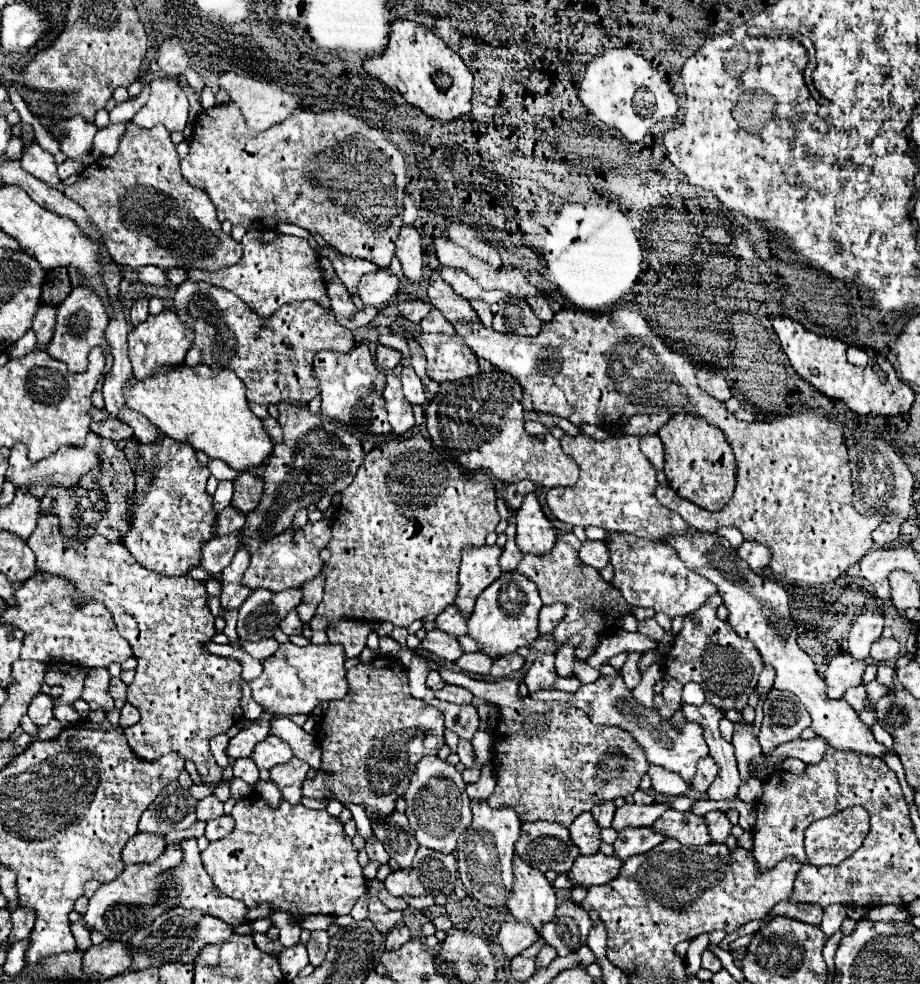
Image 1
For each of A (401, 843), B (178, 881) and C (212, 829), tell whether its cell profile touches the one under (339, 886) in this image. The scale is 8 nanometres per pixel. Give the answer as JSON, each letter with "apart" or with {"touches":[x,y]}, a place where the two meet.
{"A":"apart","B":{"touches":[220,890]},"C":{"touches":[227,833]}}

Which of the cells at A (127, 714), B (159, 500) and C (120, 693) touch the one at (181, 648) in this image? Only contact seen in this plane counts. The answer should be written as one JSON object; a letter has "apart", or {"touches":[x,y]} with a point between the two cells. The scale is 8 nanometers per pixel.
{"A":{"touches":[138,711]},"B":{"touches":[147,567]},"C":{"touches":[126,693]}}

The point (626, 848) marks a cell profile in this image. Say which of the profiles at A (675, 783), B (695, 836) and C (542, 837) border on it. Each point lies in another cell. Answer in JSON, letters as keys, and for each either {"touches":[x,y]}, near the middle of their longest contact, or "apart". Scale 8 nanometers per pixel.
{"A":"apart","B":{"touches":[656,832]},"C":"apart"}

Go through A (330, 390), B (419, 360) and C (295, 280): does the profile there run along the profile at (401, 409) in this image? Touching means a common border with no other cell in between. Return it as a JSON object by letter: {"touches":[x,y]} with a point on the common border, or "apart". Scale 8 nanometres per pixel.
{"A":{"touches":[384,403]},"B":"apart","C":"apart"}

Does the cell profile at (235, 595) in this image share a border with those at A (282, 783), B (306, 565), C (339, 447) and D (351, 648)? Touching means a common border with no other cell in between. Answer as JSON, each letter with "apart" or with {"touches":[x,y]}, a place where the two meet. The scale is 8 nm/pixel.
{"A":"apart","B":{"touches":[243,573]},"C":{"touches":[246,549]},"D":"apart"}

